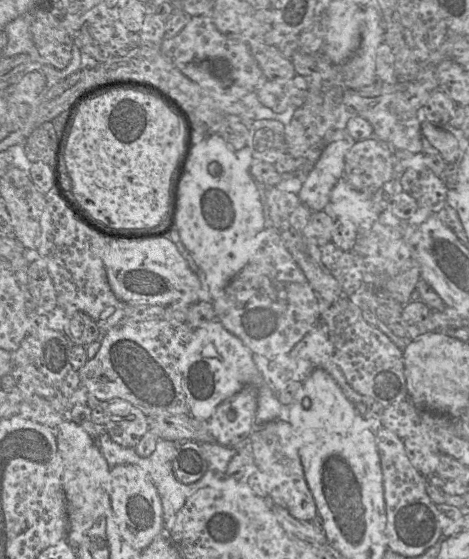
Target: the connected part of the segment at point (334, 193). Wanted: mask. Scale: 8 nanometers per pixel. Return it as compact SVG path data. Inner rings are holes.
M342 177L331 191L330 201L337 219L348 219L357 227L358 236L366 234L377 221L379 213L371 201L372 194L363 194Z

